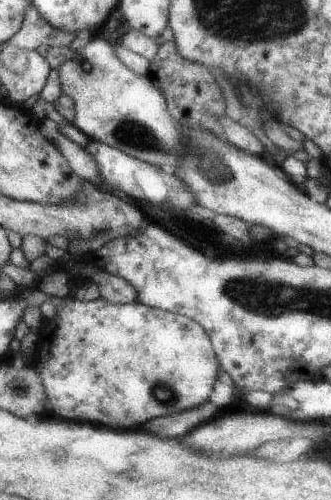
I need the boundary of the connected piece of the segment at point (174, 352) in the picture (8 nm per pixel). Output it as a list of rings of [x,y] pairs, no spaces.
[[[64,298],[65,305],[56,309],[53,320],[42,325],[39,350],[33,365],[44,386],[48,414],[55,419],[93,422],[119,430],[141,426],[143,422],[195,409],[207,402],[217,373],[221,370],[212,342],[200,324],[186,316],[132,301],[112,305],[101,298],[79,301]]]

